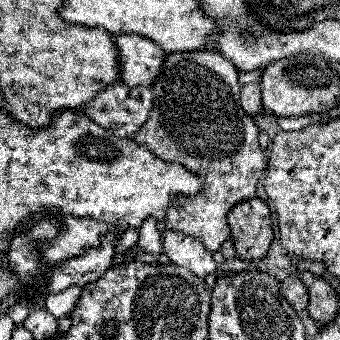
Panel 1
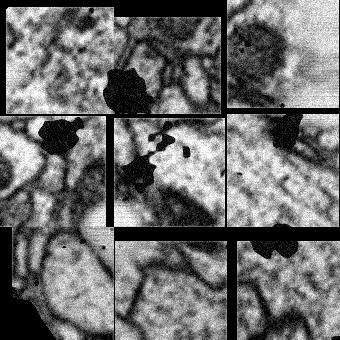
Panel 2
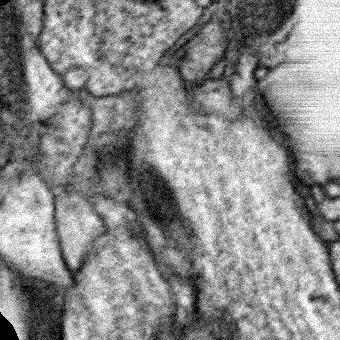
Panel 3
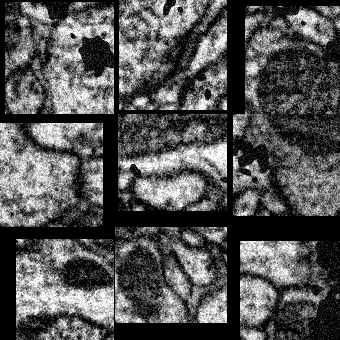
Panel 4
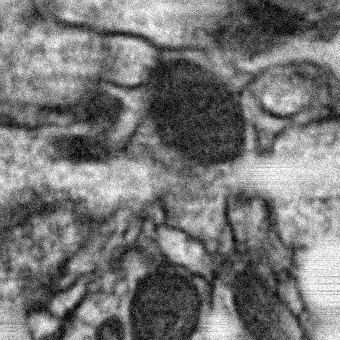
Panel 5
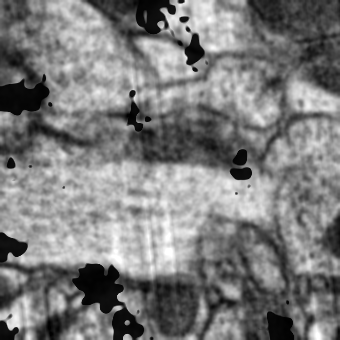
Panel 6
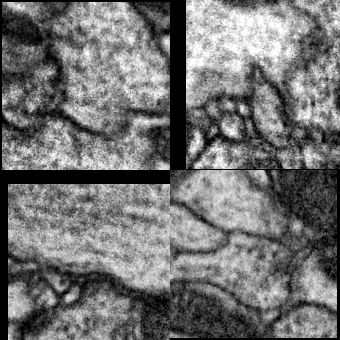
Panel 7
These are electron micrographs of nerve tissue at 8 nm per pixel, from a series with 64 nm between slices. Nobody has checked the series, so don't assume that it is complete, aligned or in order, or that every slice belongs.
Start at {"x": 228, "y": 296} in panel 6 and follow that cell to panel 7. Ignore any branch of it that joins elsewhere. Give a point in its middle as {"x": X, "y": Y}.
{"x": 232, "y": 126}

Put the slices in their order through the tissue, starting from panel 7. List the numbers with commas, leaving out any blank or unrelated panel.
7, 6, 3, 2, 1, 5, 4

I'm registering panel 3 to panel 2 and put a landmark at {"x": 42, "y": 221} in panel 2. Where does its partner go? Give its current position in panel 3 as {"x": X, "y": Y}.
{"x": 41, "y": 164}

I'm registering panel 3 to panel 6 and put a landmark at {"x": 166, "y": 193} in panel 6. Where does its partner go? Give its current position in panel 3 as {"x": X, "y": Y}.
{"x": 192, "y": 162}

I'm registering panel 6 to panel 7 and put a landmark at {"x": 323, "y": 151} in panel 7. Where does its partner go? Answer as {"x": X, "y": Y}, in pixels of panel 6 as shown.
{"x": 329, "y": 300}

